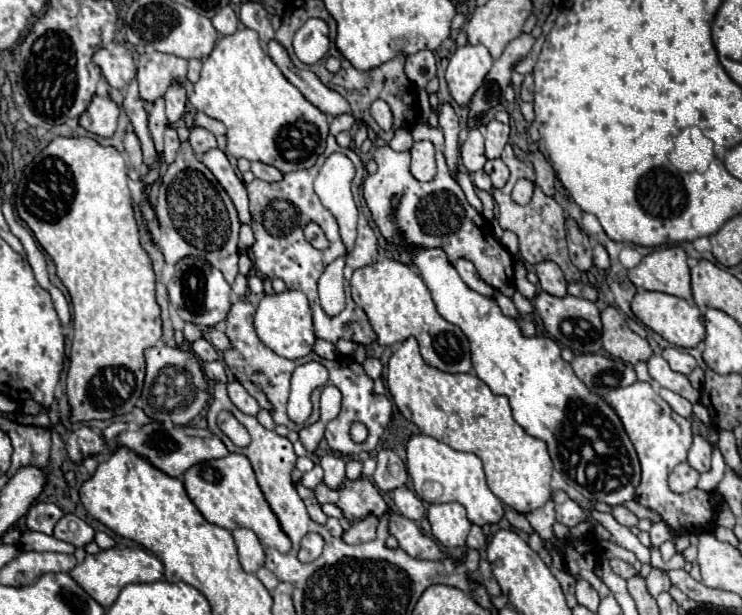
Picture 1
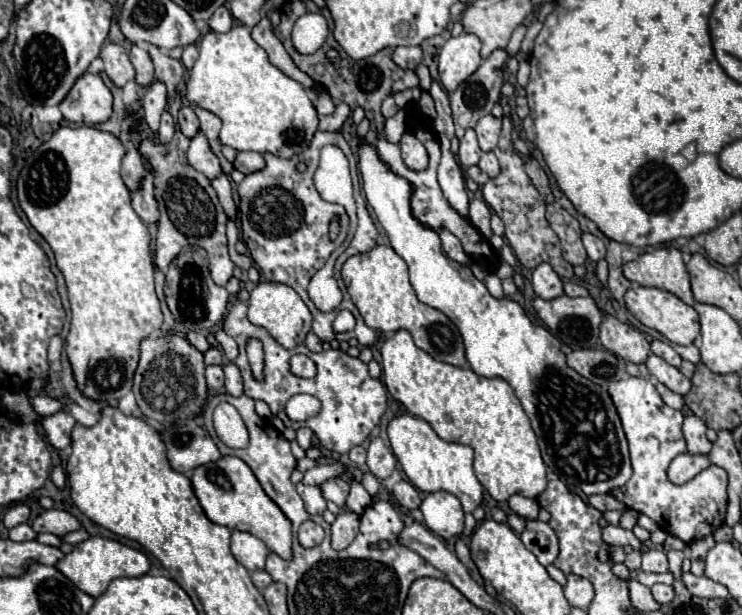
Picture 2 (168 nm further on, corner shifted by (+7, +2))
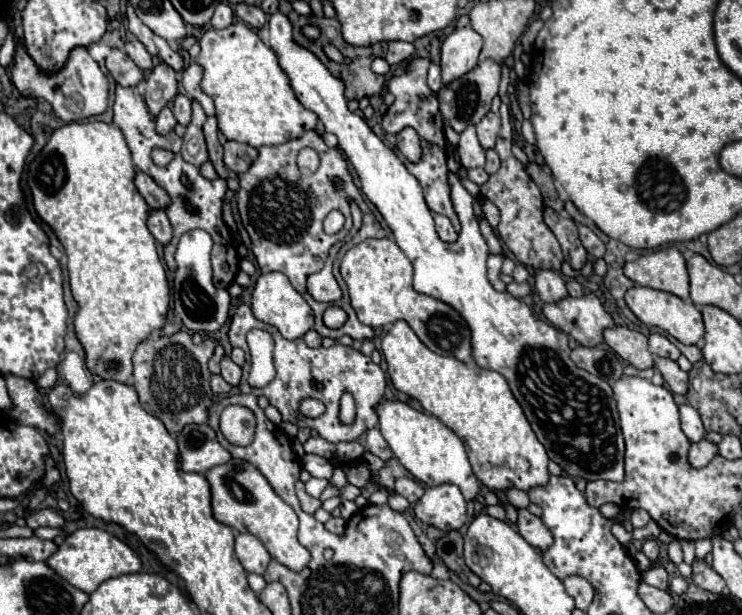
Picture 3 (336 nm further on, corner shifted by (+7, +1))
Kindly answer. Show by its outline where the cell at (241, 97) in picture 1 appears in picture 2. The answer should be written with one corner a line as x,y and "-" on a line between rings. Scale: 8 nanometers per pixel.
234,24
228,32
208,32
200,40
200,56
190,70
190,80
186,86
186,98
222,120
220,142
232,146
234,150
254,150
254,152
274,152
276,156
290,158
306,150
314,132
318,130
318,114
314,110
308,90
278,70
270,60
264,48
260,48
252,36
250,28
244,24

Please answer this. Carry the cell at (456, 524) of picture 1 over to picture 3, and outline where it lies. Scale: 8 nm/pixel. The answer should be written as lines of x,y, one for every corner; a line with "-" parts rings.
444,483
428,487
414,505
414,513
422,523
448,533
466,523
466,501
456,485

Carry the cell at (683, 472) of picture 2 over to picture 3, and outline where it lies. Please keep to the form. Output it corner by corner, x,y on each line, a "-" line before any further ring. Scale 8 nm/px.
702,439
702,441
698,441
698,443
692,443
690,453
688,453
688,461
690,461
690,467
702,469
702,467
706,467
716,455
718,455
718,447
716,447
714,443

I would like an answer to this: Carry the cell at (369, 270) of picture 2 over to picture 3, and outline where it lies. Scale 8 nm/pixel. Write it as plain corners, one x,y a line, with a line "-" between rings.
366,239
348,251
340,265
352,307
364,325
376,329
402,319
430,351
456,357
470,367
474,365
468,325
450,305
428,295
420,295
412,289
412,263
392,239

